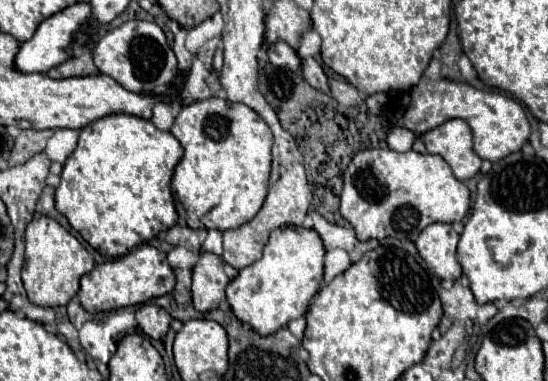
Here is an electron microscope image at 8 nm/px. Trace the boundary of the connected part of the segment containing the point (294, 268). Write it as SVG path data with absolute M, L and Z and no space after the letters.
M281 226L273 230L263 250L263 258L239 270L237 278L227 286L227 300L233 314L241 322L251 324L261 336L273 334L287 326L289 320L301 318L323 282L323 258L325 248L315 230L303 226Z

